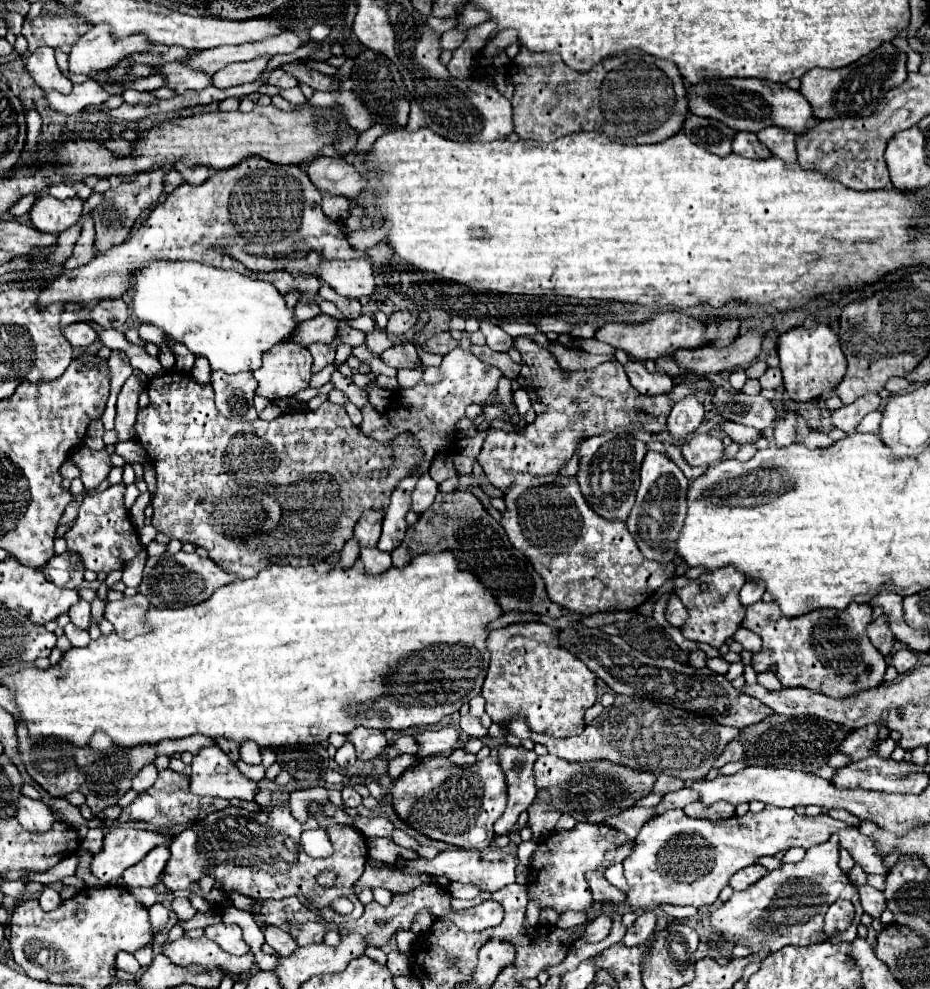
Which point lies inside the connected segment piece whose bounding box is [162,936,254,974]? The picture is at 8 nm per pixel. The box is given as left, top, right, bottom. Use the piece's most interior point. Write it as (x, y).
(183, 952)

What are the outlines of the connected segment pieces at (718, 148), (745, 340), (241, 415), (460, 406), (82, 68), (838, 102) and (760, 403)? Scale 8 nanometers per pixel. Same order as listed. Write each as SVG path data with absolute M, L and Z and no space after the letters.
M694 114L686 116L682 132L694 144L698 144L700 148L704 148L716 156L728 156L732 152L730 142L734 140L734 134L736 134L736 130L730 130L726 124L722 124L718 120L700 118Z
M748 330L722 350L716 346L678 350L678 352L674 352L674 358L676 358L676 362L680 362L682 368L694 370L698 374L732 372L736 368L748 366L754 358L758 358L760 344L762 344L762 336L754 330Z
M214 370L212 386L216 392L216 408L222 416L230 420L246 420L246 422L258 418L252 404L258 382L254 380L252 372L226 374L222 370Z
M454 348L444 356L444 362L440 366L440 372L444 374L440 384L426 386L424 382L418 382L414 388L402 390L402 406L388 408L384 414L378 414L370 404L362 408L364 422L360 430L366 436L374 436L378 442L392 442L398 434L410 432L416 438L416 444L424 452L422 466L430 466L434 456L442 450L456 448L452 446L456 440L456 424L464 416L464 410L470 404L484 404L496 394L496 384L502 376L502 372L494 366L486 366L482 360L478 360L474 354L462 348Z
M108 24L92 26L68 54L72 74L90 74L94 70L106 70L132 54L150 52L150 42L144 34L132 34L128 38L114 38Z
M884 44L868 56L862 56L858 62L840 68L840 70L822 70L814 68L800 78L800 94L810 102L812 114L816 120L834 120L834 118L866 118L874 114L882 94L906 80L906 54L896 50L894 44Z
M718 386L712 396L712 404L714 404L716 414L722 420L752 426L756 430L768 428L778 418L770 400L766 400L760 394L758 396L746 396L742 392L732 394Z

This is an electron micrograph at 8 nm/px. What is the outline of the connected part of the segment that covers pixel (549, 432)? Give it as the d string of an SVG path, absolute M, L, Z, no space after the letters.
M516 338L524 364L532 374L532 388L538 400L546 406L546 412L538 414L522 434L502 434L502 430L488 430L484 446L478 454L478 464L484 468L494 488L506 494L514 484L518 472L532 476L558 474L562 466L574 456L578 442L604 432L650 432L658 434L666 430L666 418L676 402L668 394L646 396L632 388L624 366L618 360L604 362L594 370L560 370L556 358L542 346L528 338Z

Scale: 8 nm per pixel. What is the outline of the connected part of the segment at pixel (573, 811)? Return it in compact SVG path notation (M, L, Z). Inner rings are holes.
M546 754L536 760L534 778L536 778L536 788L546 790L550 794L548 798L550 806L560 810L562 814L574 816L576 822L590 822L590 824L602 824L610 816L616 816L622 810L636 806L640 798L652 792L652 786L656 782L656 776L650 772L616 766L610 764L608 760L572 764L554 754Z

